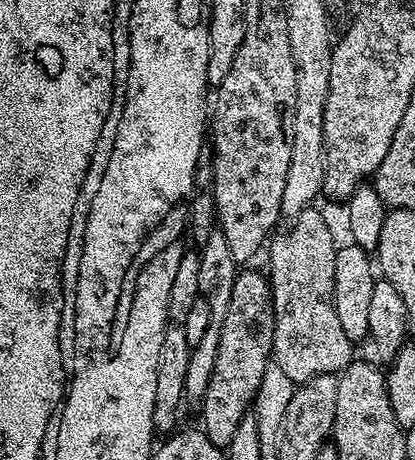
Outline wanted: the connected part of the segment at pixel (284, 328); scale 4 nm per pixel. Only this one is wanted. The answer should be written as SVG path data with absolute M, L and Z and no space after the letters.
M312 206L301 210L287 229L276 231L266 249L271 263L271 301L275 311L273 362L296 386L326 372L338 374L353 359L353 341L341 330L333 310L333 282L337 266L337 243L327 220Z

